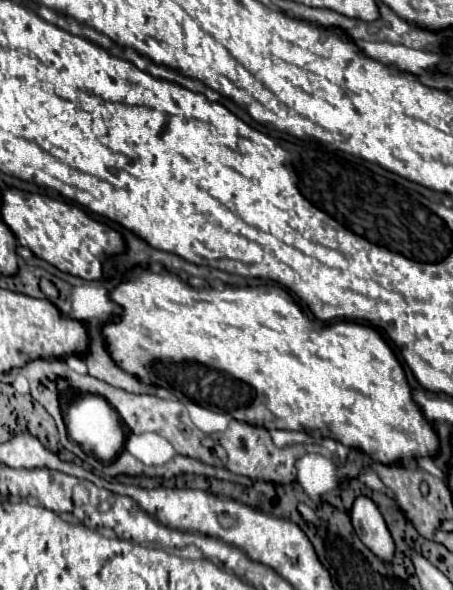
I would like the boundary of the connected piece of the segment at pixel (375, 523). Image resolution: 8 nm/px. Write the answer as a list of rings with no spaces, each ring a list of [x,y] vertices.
[[[360,495],[350,509],[350,517],[360,541],[370,547],[374,555],[384,561],[390,561],[394,555],[394,541],[376,505],[368,497]]]

